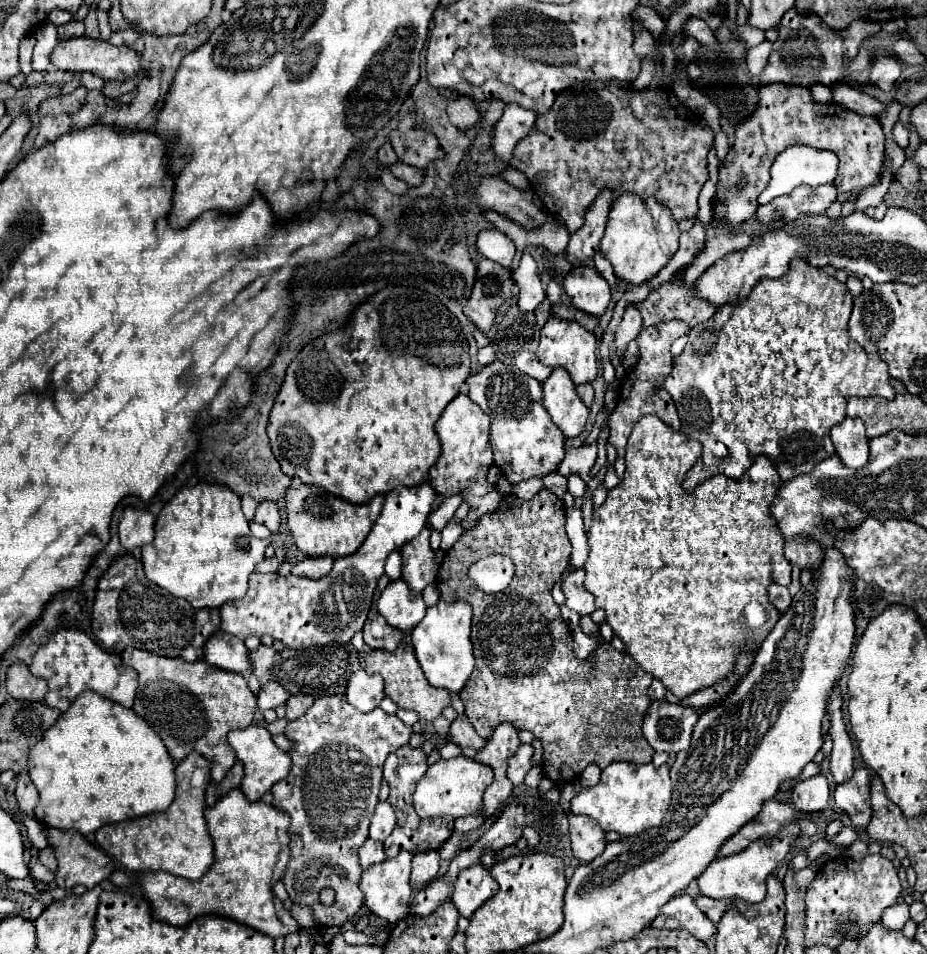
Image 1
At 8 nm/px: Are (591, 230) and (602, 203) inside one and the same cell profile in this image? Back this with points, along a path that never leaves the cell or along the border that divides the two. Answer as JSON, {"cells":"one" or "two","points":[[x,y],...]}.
{"cells":"one","points":[[596,217]]}

